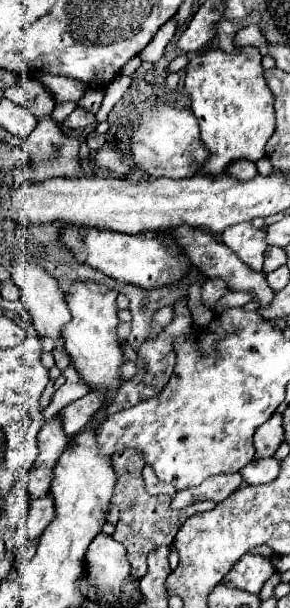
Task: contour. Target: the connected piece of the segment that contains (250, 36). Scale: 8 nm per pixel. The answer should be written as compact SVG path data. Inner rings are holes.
M250 25L238 31L234 37L234 44L238 47L255 46L257 47L262 56L268 55L267 41L262 35L260 29L256 25Z

